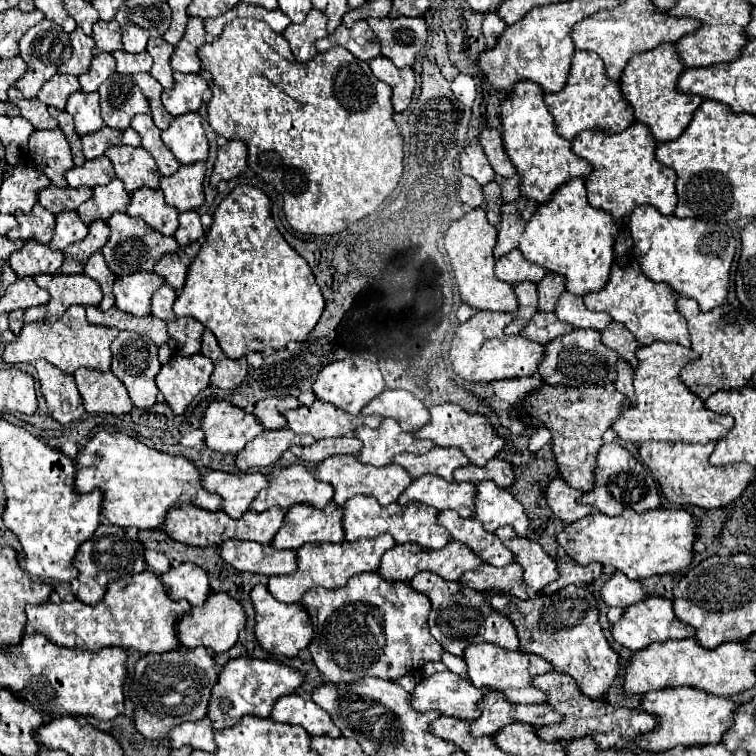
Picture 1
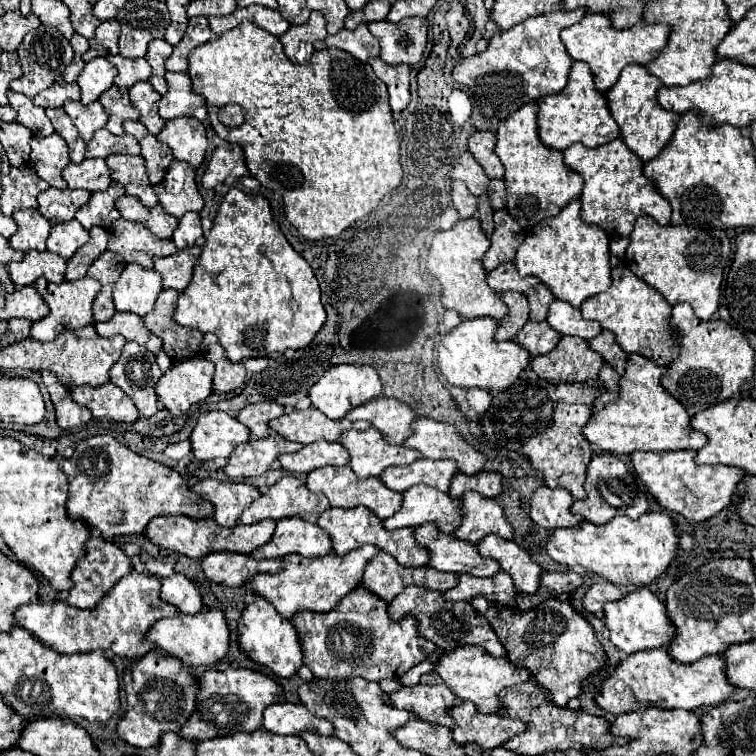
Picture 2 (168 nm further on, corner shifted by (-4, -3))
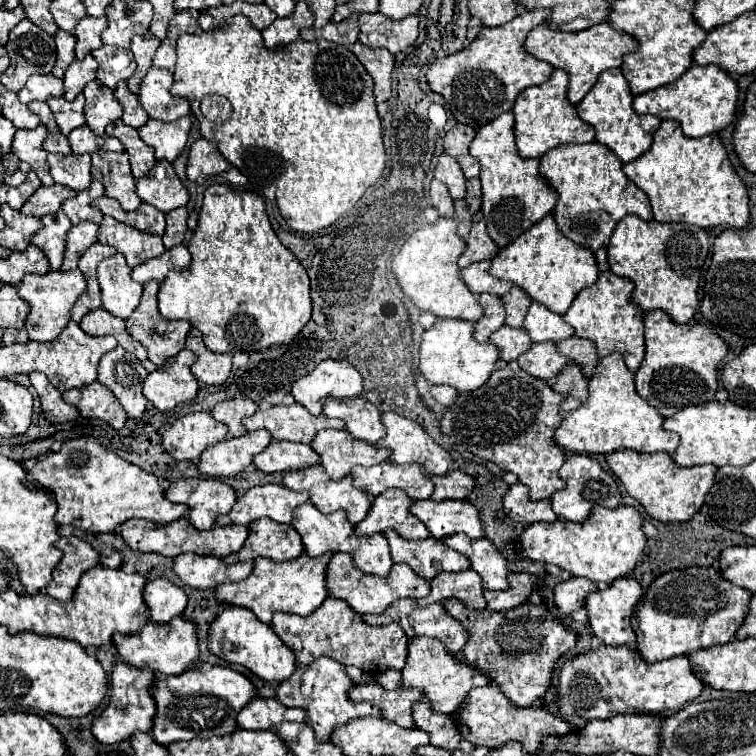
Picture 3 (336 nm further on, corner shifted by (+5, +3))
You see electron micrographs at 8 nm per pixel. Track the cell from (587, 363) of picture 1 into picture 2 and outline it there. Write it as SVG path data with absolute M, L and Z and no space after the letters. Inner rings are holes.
M563 337L553 351L531 361L531 369L549 383L595 381L603 365L603 357L579 337Z

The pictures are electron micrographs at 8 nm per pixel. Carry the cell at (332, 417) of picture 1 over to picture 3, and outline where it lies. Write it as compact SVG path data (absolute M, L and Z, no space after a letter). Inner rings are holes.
M298 403L290 407L276 405L276 407L270 407L268 411L258 411L252 417L244 417L242 425L248 431L266 429L276 441L302 441L302 443L310 443L320 430L340 430L345 427L344 421L327 418L322 414L314 419L308 413L308 409L302 409L302 405Z

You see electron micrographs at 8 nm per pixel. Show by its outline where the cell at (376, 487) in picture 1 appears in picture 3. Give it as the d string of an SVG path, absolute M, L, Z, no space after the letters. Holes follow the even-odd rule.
M312 465L298 471L284 471L282 479L284 485L292 491L308 491L310 501L318 511L346 511L352 525L362 521L362 517L366 517L370 509L370 499L366 497L366 493L350 485L350 475L342 477L340 481L330 481L330 477L322 473L322 465Z

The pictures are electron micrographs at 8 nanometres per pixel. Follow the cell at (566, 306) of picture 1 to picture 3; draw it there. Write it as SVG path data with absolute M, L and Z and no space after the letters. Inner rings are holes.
M532 303L522 329L526 329L532 343L544 343L544 341L562 341L574 335L574 329L566 325L564 317L558 317L558 313L550 313L550 309L542 309L542 305Z

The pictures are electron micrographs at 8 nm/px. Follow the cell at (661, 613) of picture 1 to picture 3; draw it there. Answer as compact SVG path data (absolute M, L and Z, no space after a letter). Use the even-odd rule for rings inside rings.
M620 577L612 581L610 587L588 593L584 607L588 611L588 623L590 623L592 635L602 639L604 645L634 647L634 631L630 629L630 613L634 613L640 597L642 597L642 589L634 577Z

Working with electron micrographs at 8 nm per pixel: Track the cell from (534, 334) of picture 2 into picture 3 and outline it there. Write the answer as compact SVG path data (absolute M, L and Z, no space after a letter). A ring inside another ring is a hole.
M506 325L494 331L488 341L498 347L502 361L514 361L530 347L530 337L526 337L524 329L510 329Z

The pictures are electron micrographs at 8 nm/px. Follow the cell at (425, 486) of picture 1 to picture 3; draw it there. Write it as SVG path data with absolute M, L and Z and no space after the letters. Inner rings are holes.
M390 489L374 497L364 521L354 525L354 533L374 535L386 529L394 529L402 539L408 541L428 539L430 537L428 529L414 515L410 515L408 511L410 505L412 501L410 497L406 497L406 493L396 493L394 489Z

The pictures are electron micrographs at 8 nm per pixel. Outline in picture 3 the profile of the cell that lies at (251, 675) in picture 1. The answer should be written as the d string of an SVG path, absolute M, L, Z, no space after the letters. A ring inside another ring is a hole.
M196 665L178 677L156 677L152 685L156 715L152 723L152 739L158 745L174 741L210 739L214 735L230 735L236 731L234 717L248 701L256 697L256 689L242 673L220 665Z

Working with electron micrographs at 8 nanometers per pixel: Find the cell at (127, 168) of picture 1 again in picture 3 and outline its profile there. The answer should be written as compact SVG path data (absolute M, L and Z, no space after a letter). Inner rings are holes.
M96 151L92 155L92 179L104 185L104 195L120 201L124 211L134 211L140 205L140 197L136 195L134 177L130 173L130 161L126 151Z

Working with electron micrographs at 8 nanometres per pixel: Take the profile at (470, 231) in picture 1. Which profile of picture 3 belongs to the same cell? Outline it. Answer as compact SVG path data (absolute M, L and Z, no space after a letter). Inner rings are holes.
M440 217L436 223L410 235L392 259L392 275L400 291L420 311L428 311L440 319L462 319L476 323L478 317L482 317L482 309L478 309L478 297L470 293L458 277L458 257L464 249L464 239L456 235L456 227L458 223L454 219Z

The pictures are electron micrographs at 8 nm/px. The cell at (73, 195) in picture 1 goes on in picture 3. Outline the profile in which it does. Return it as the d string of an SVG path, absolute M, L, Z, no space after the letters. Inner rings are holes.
M52 185L52 187L40 187L24 205L22 205L22 213L26 215L34 215L34 217L42 217L48 213L54 213L60 209L62 201L74 197L76 193L72 189L66 189L64 185Z

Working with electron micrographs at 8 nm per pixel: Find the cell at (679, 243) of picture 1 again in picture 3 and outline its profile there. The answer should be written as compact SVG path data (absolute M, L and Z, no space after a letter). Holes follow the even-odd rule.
M626 215L614 229L608 245L610 271L634 283L632 301L644 313L662 309L676 323L688 323L698 307L700 269L708 257L708 233L686 223L642 221Z

